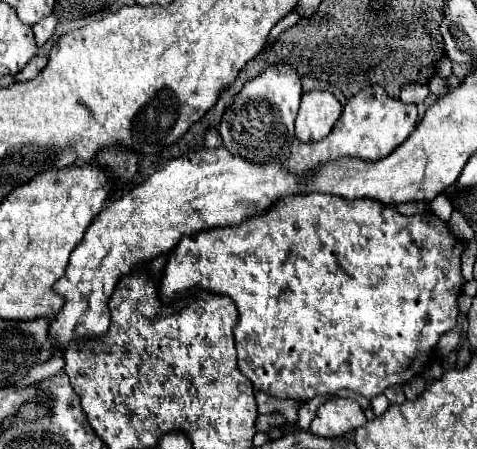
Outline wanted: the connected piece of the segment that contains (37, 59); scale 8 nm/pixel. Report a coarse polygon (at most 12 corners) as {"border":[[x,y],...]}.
{"border":[[46,54],[34,56],[22,72],[18,82],[32,80],[48,62]]}

